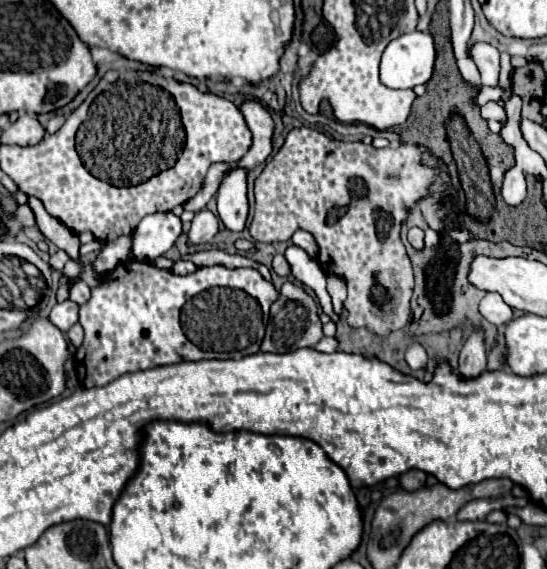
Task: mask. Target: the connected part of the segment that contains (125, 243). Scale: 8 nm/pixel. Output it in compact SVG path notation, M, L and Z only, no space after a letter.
M132 234L128 236L118 236L116 240L108 242L102 246L98 258L94 260L92 268L96 274L104 274L116 268L116 264L128 260L128 252L132 250Z

